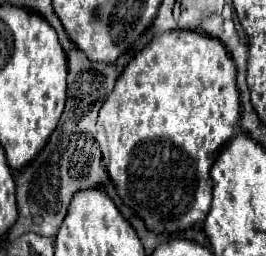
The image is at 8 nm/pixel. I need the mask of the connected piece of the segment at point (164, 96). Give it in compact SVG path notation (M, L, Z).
M174 30L156 36L124 68L112 94L98 112L96 140L122 202L132 208L150 230L178 232L204 222L212 202L210 166L214 164L218 152L236 134L239 120L236 68L226 48L208 34Z

